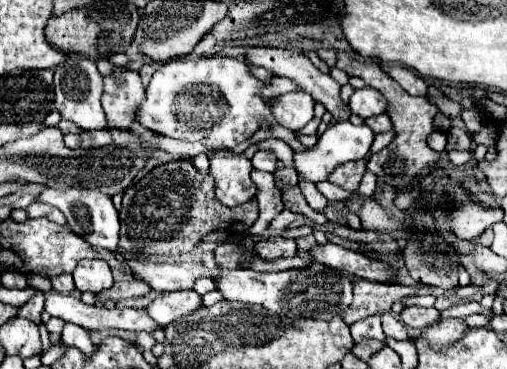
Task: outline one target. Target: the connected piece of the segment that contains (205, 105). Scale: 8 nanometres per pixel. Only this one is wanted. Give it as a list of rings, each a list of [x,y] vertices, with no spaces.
[[[195,58],[195,60],[171,60],[161,64],[161,68],[153,74],[151,84],[147,88],[147,98],[141,102],[137,120],[149,130],[177,138],[187,142],[201,142],[207,148],[235,148],[237,144],[249,140],[263,122],[275,124],[271,106],[275,98],[265,100],[263,88],[267,82],[257,80],[247,62],[239,62],[235,58]]]

